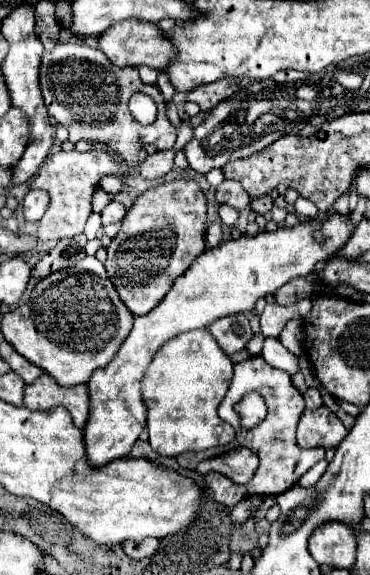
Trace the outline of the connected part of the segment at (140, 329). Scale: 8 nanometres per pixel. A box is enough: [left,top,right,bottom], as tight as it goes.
[84,215,354,469]

